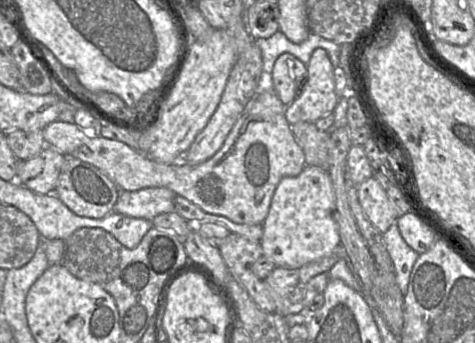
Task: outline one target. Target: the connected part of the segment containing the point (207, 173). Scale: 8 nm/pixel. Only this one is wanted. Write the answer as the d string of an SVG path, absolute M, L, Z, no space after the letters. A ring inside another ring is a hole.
M262 71L256 93L239 115L222 147L210 159L199 165L189 165L183 161L173 164L153 161L122 142L103 137L88 138L75 123L70 124L56 120L43 129L43 135L47 146L57 150L63 156L70 155L93 165L121 191L163 187L184 197L209 214L226 217L238 224L262 225L280 180L284 177L298 176L306 166L303 150L296 142L291 125L285 118L285 108L286 105L281 102L273 88L271 73Z

